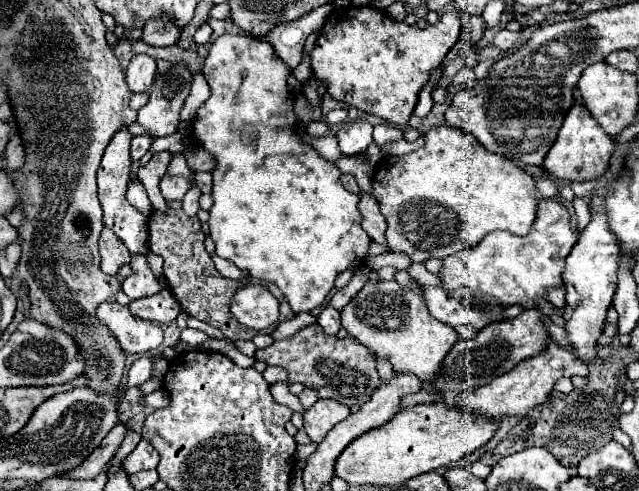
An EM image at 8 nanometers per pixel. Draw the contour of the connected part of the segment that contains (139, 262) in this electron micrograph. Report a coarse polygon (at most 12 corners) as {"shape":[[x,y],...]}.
{"shape":[[132,255],[132,275],[122,281],[130,299],[162,289],[144,255]]}

